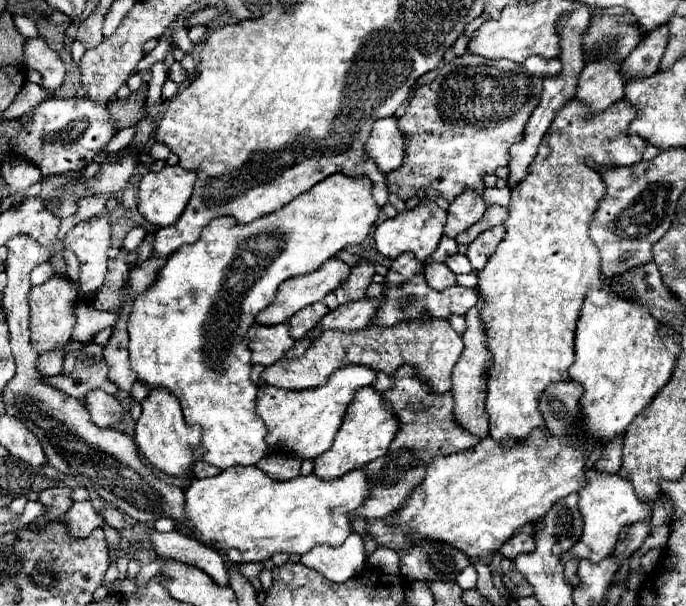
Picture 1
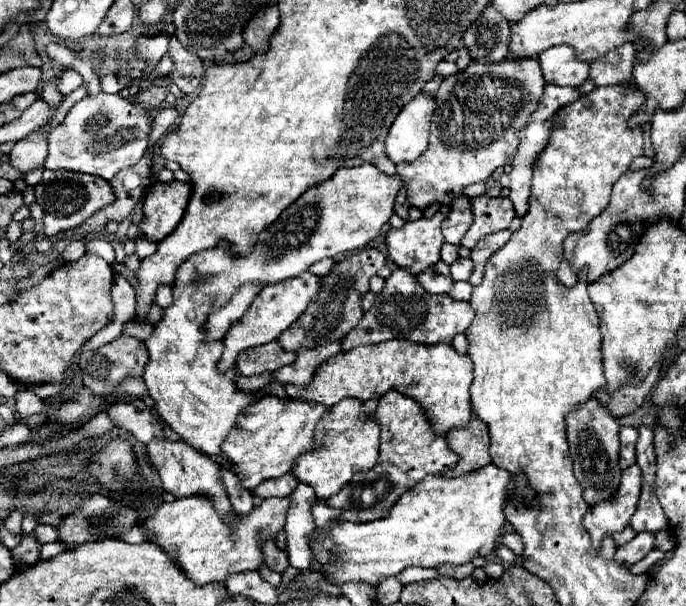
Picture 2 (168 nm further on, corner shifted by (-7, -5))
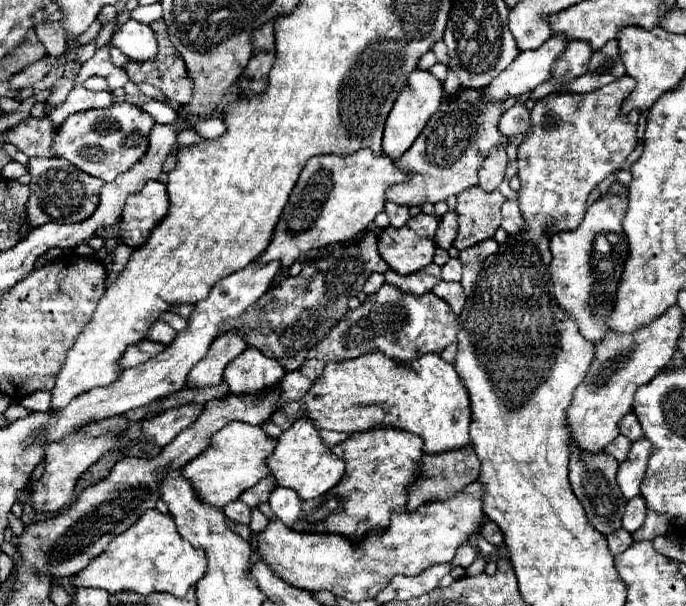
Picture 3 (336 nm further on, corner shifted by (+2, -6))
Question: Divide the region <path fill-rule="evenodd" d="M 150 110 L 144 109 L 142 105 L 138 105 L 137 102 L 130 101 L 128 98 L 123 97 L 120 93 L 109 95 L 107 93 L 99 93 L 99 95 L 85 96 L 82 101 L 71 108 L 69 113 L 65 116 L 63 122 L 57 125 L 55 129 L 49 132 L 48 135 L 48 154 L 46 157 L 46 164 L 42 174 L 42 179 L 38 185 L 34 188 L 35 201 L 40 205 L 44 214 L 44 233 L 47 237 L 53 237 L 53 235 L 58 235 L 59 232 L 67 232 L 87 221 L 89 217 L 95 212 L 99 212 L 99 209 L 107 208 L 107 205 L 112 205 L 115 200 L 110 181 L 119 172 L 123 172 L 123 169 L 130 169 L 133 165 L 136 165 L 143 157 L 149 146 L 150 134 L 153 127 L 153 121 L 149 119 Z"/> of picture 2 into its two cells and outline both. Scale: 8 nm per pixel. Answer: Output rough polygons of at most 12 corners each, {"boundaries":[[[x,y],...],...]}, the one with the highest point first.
{"boundaries":[[[85,96],[49,132],[45,168],[110,182],[136,165],[150,110]],[[44,168],[34,191],[47,237],[115,200],[101,177]]]}

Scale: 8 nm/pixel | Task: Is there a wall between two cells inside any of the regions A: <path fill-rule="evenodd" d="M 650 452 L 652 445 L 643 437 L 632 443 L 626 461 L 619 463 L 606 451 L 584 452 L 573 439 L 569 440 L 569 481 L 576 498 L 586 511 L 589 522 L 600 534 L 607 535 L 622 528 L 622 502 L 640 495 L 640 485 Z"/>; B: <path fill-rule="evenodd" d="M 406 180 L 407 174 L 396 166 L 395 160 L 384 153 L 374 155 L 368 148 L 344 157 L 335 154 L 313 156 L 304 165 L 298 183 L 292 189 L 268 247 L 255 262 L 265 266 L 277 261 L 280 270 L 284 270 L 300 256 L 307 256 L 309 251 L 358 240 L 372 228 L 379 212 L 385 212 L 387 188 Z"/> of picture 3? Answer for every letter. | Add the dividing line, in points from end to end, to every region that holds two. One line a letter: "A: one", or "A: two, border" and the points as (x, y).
A: two, border (619, 463), (616, 471), (616, 483), (626, 500)
B: one

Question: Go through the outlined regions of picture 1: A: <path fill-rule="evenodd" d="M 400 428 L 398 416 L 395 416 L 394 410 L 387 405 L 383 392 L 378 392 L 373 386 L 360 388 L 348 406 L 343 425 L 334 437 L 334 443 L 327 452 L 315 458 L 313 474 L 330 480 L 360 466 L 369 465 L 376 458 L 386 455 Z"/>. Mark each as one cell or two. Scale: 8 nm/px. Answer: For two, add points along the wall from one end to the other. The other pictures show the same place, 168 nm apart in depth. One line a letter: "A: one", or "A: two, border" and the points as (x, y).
A: one

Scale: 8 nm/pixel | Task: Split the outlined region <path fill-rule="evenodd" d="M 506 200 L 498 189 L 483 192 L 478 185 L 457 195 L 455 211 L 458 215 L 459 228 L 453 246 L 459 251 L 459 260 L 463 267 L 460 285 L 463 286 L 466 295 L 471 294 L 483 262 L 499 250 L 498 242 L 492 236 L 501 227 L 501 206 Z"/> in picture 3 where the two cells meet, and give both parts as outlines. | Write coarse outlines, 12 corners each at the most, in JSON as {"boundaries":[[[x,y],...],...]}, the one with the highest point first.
{"boundaries":[[[478,185],[457,195],[462,251],[501,227],[505,198]],[[494,238],[459,251],[460,285],[471,294],[483,262],[496,254]]]}

